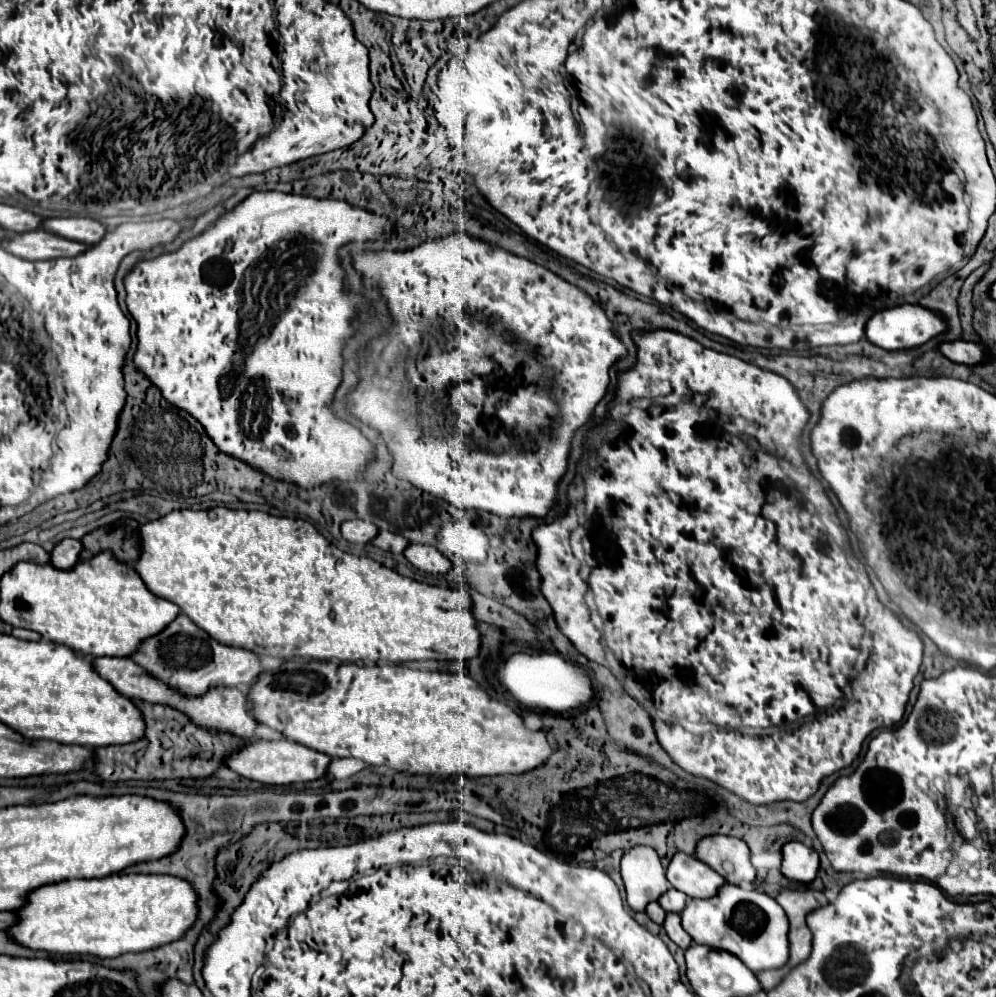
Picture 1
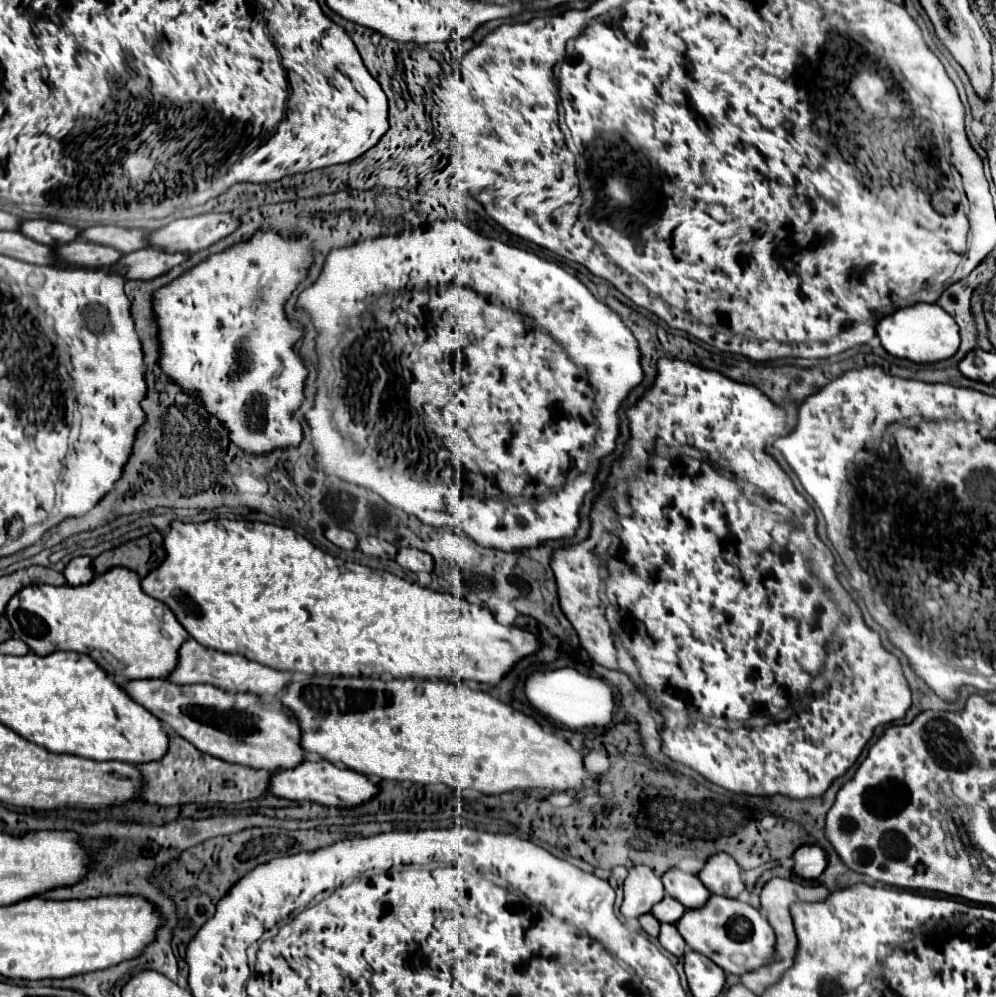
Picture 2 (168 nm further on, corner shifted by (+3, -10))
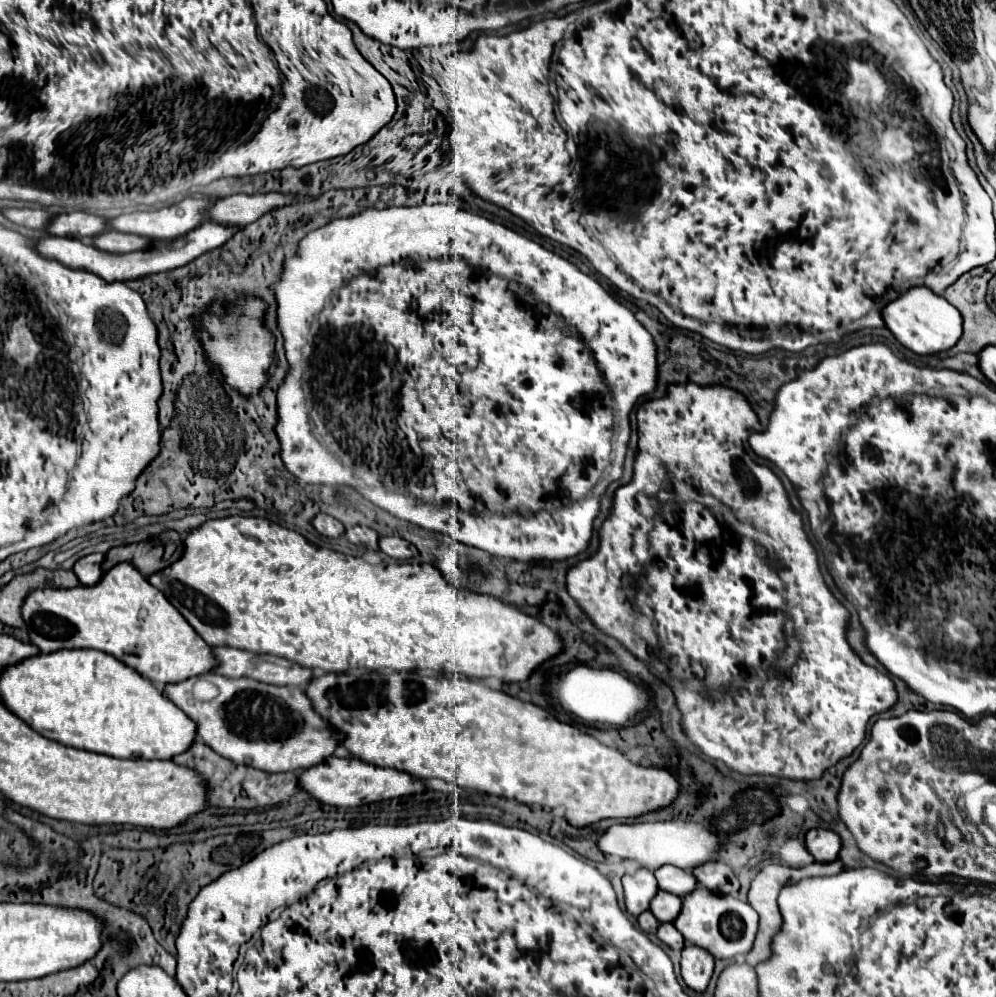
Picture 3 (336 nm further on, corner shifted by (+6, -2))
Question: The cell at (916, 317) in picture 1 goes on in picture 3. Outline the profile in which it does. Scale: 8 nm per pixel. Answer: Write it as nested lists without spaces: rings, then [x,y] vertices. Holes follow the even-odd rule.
[[[910,288],[906,294],[896,298],[894,302],[886,304],[882,310],[882,320],[886,328],[894,334],[894,338],[908,350],[928,356],[950,350],[962,336],[962,316],[960,312],[944,300],[944,296],[934,294],[930,288]]]

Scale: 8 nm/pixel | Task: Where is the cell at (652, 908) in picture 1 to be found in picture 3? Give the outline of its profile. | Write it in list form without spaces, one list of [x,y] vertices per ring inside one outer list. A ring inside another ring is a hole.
[[[648,910],[638,916],[638,924],[640,924],[640,928],[642,928],[644,932],[656,932],[656,928],[658,928],[658,920],[656,920],[654,914],[650,914]]]

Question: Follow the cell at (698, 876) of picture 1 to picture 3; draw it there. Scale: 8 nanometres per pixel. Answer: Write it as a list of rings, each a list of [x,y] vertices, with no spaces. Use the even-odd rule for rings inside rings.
[[[664,864],[660,866],[656,872],[656,880],[658,880],[658,886],[666,892],[672,892],[680,898],[684,898],[688,892],[692,892],[696,888],[696,878],[692,872],[686,872],[678,866],[670,866],[670,864]]]

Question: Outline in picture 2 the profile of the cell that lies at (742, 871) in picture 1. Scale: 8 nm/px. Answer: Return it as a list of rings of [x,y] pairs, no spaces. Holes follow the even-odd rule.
[[[727,854],[711,856],[697,876],[709,892],[719,896],[737,898],[745,890],[745,884],[741,882],[741,868]]]

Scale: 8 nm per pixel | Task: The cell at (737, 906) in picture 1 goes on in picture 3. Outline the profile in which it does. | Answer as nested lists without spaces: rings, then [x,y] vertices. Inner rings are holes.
[[[698,886],[684,898],[674,926],[678,932],[682,932],[686,942],[708,950],[718,960],[730,960],[740,954],[748,954],[754,946],[758,932],[758,912],[748,902],[742,902],[728,894],[714,894],[708,888]]]

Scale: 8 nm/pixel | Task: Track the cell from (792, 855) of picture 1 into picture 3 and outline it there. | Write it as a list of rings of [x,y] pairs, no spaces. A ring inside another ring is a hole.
[[[818,828],[818,830],[810,830],[806,834],[806,848],[814,856],[816,862],[822,862],[822,864],[834,862],[838,858],[840,840],[838,840],[838,836],[834,836],[834,832]]]

